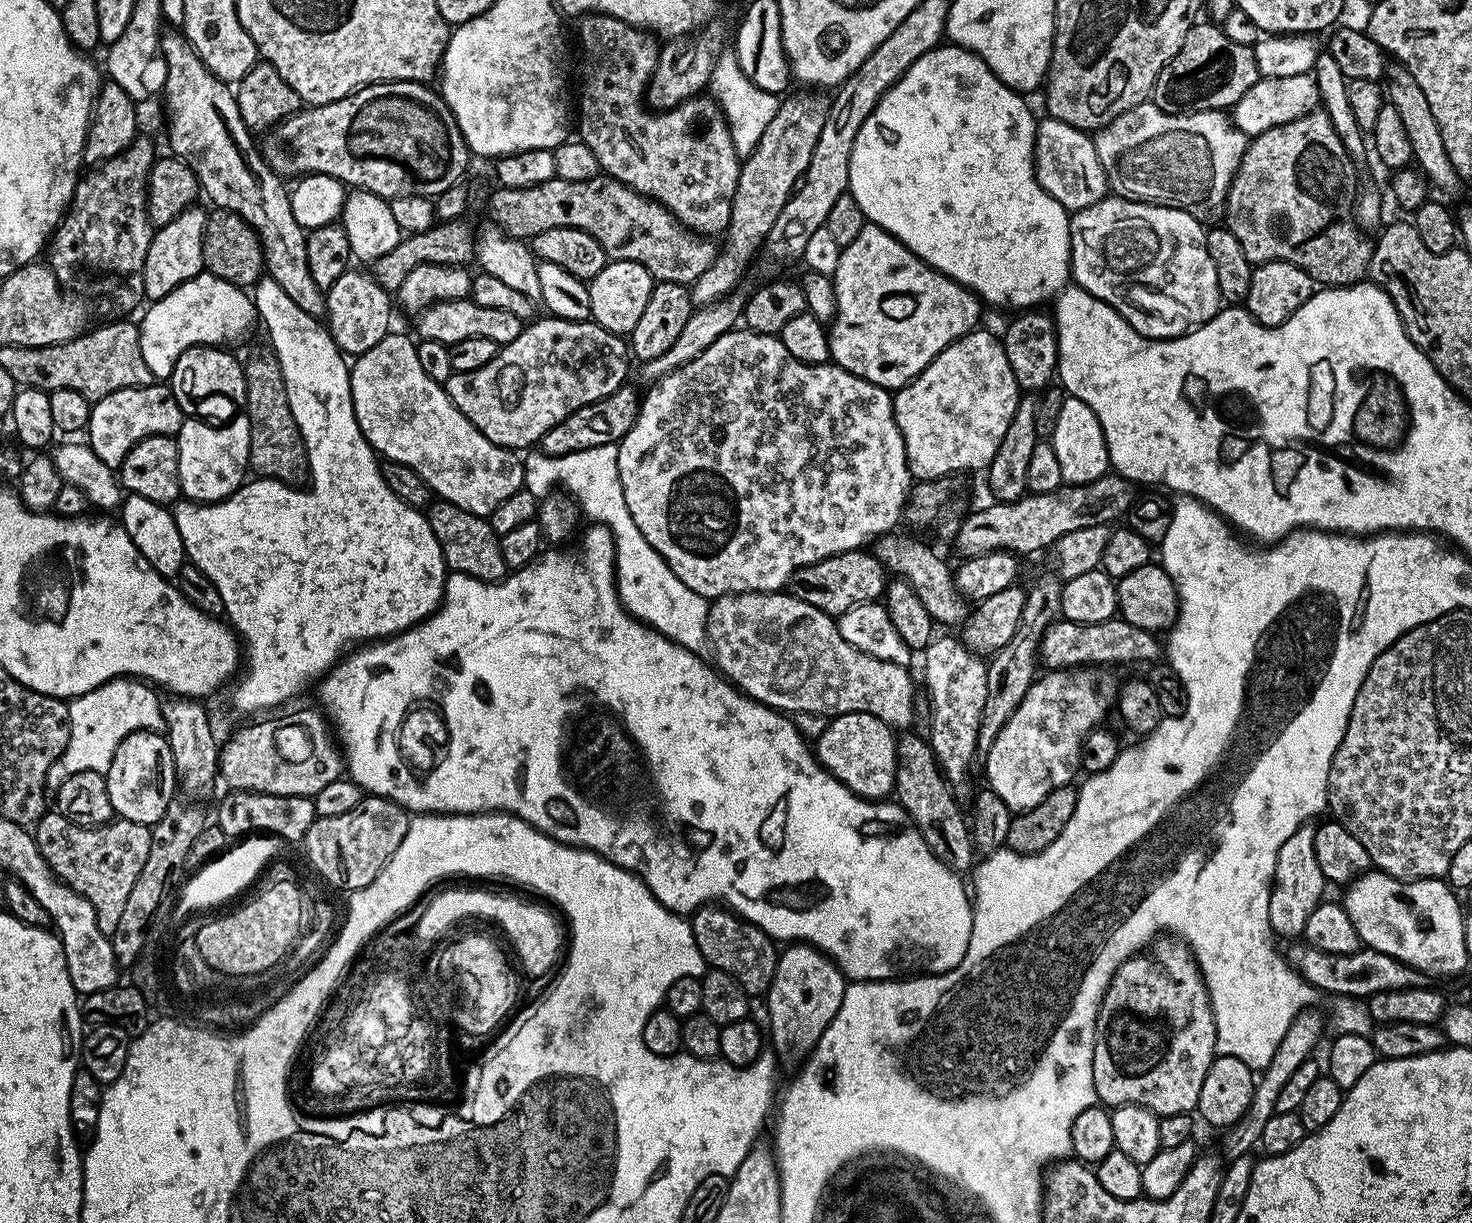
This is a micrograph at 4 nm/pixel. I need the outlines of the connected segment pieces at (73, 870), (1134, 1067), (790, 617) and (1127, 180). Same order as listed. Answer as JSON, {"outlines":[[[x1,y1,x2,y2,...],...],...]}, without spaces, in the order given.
{"outlines":[[[48,810,36,821,34,835,50,870,94,906,98,930,112,937,114,930,118,930,126,898,130,898,130,890,134,890,134,882,138,882,138,874,142,874,142,866,146,866,146,857,150,855,151,827,116,818,99,828,87,828,70,822,58,811]],[[1164,934,1152,941,1146,950,1129,956,1112,975,1096,1015,1094,1042,1094,1090,1096,1099,1109,1109,1124,1104,1149,1108,1157,1116,1173,1116,1197,1111,1206,1070,1216,1059,1216,1027,1208,987,1192,952,1183,940]],[[787,591,778,592,731,592,725,596,717,596,708,605,708,644,710,652,716,655,714,664,717,669,731,683,735,684,745,696,756,700,759,704,764,704,768,708,775,708,777,712,785,714,795,714,798,712,812,712,816,716,833,718,844,715,852,711,865,711,866,714,876,715,882,722,891,725,893,729,904,730,912,720,912,715,916,712,916,692,912,689,912,676,909,669,902,664,895,664,889,660,879,660,846,642,838,630,836,620,828,616,822,610,810,606,810,602,802,602,798,597,789,594]],[[1145,102,1118,114,1114,122,1094,133,1098,158,1115,195,1136,200,1140,204,1160,204,1163,208,1182,208,1201,222,1216,222,1226,208,1228,188,1242,162,1250,140,1239,132,1223,111,1164,112,1151,102]]]}

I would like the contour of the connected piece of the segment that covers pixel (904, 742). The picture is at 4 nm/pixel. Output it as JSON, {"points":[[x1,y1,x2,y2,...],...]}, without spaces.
{"points":[[901,735,896,742,897,768,894,794,897,803,900,803,908,811,909,816,916,824,916,828,923,836,923,840,929,846,931,852,948,868,958,874,964,874,973,867,976,860,976,851,972,843,971,829,967,817,955,798,954,789,948,783,944,773,940,770,940,764,936,761,936,755,932,752,932,745,927,739,920,736]]}

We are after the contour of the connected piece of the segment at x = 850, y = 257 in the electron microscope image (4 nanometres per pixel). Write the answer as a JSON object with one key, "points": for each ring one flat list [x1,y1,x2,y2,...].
{"points":[[865,223,862,234,850,242,850,246,840,249,838,258,838,270,831,277,834,294,836,295,837,308,836,316,833,317,828,328,828,351,831,359,839,368,845,368,848,372,860,376,871,384,877,384,880,388,895,390,904,387,918,375,918,373,932,361,934,357,946,346,953,344,958,338,965,336,967,332,973,331,980,320,981,301,976,293,969,288,963,288,958,282,954,282,949,276,943,276,937,268,931,268,922,258,918,258,905,244,898,238,894,238,886,230,882,230,876,224]]}

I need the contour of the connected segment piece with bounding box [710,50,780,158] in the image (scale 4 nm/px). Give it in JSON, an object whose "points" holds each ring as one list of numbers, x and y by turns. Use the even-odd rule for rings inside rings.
{"points":[[724,50,716,57,716,65,712,70,710,95,724,111,728,120,730,138,734,138,734,150,741,158,746,158,758,146,758,138,762,138,766,126,770,126,774,114,780,108,777,93,767,92,758,86,738,66,735,51]]}

